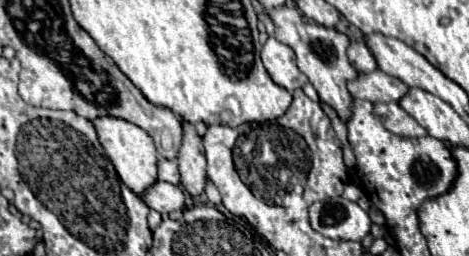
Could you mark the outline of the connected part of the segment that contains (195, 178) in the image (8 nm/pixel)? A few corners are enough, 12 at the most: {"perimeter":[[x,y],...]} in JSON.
{"perimeter":[[183,123],[177,157],[181,185],[201,195],[207,185],[203,143],[191,123]]}

